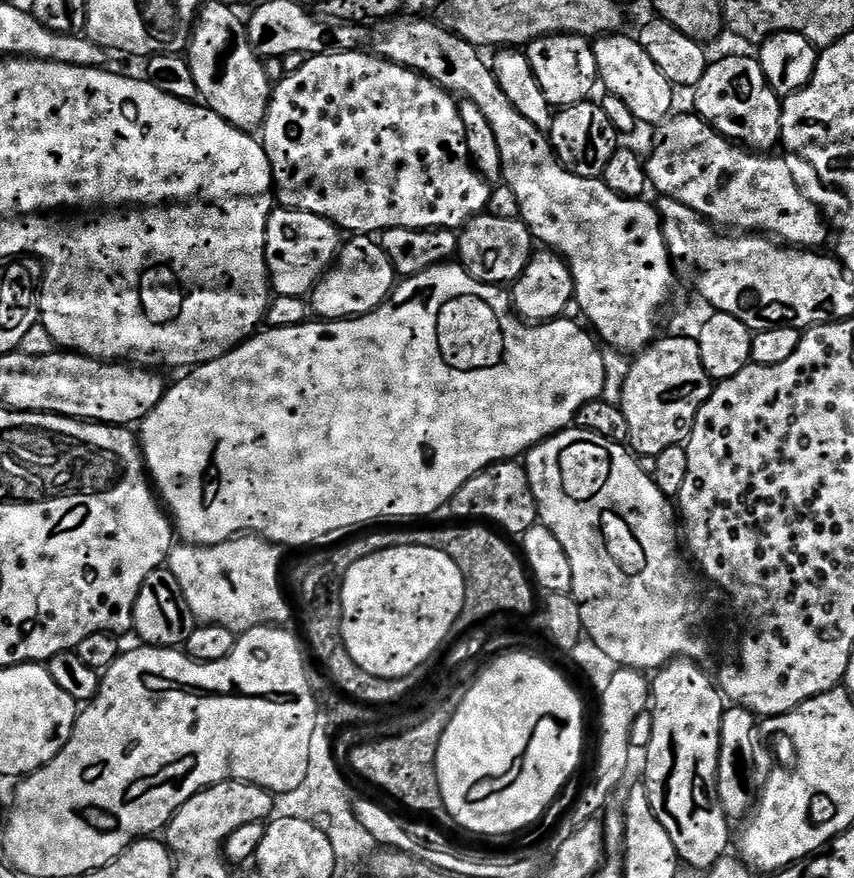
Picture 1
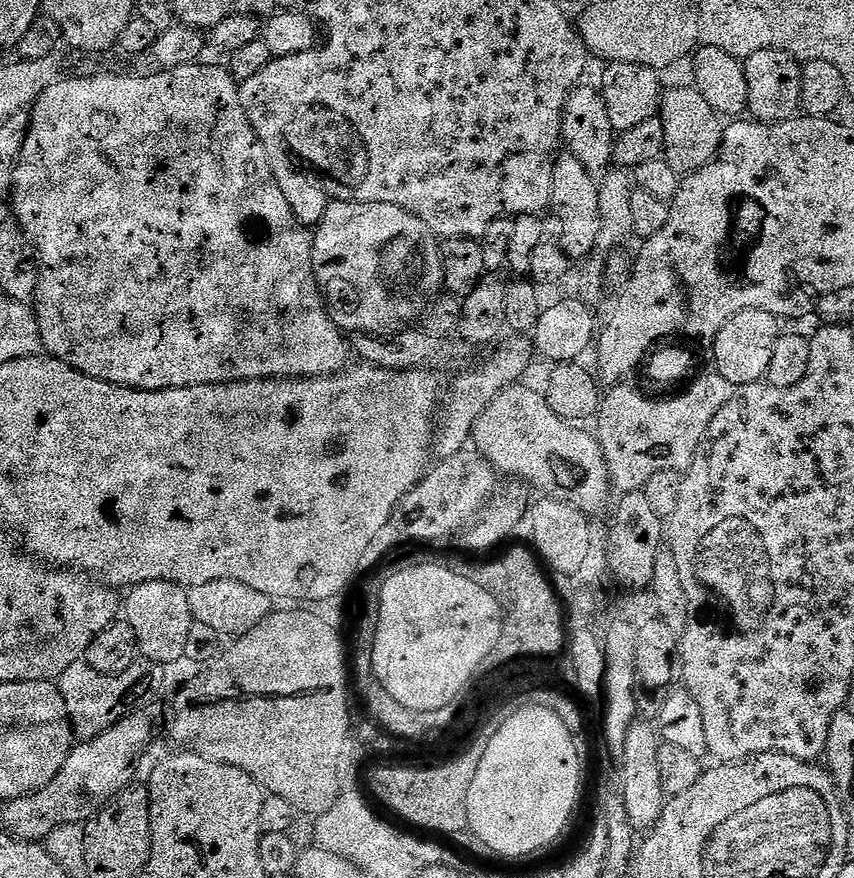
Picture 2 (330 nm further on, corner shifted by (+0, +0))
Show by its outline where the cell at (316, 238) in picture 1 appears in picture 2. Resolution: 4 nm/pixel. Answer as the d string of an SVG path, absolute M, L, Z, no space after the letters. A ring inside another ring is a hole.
M351 200L331 201L312 237L312 261L320 295L328 305L334 323L348 334L368 332L371 336L385 338L413 327L444 288L444 271L440 268L441 247L441 241L428 229L426 222L422 222L422 218L398 206L357 204ZM384 264L389 272L385 280ZM392 287L408 296L392 296L388 289Z

